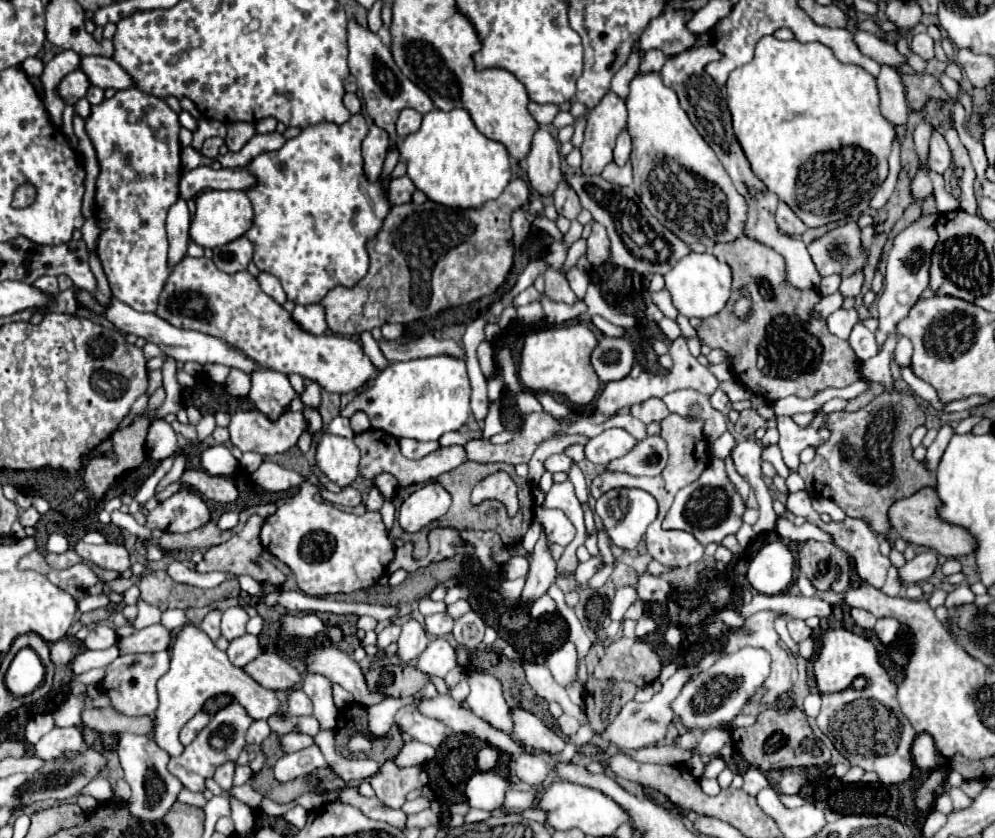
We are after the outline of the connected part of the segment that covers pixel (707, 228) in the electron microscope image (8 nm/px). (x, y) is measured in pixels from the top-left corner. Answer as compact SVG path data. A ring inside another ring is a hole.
M638 73L630 81L626 107L632 137L632 189L646 209L688 245L702 241L712 249L716 243L744 235L744 197L736 193L714 151L680 107L676 91L662 83L660 73Z

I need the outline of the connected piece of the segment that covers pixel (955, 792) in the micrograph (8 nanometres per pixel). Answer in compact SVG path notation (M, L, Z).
M960 788L950 789L948 793L950 793L950 797L952 797L954 809L964 809L964 807L968 807L968 805L972 803L972 799L970 799L970 797L966 797Z

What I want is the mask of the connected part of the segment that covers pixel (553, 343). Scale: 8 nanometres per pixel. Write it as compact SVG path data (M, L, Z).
M584 323L530 333L524 341L518 377L530 391L558 393L568 397L574 405L586 405L592 401L592 397L596 397L600 389L600 379L590 365L590 355L596 345L596 335Z

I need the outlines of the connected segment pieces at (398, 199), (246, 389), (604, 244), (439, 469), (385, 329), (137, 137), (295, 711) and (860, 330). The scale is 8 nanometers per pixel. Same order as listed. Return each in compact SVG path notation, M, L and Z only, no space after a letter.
M400 177L400 179L392 179L390 181L388 195L390 195L392 205L402 205L402 203L410 203L412 201L414 191L416 191L416 187L414 187L412 179L410 177Z
M232 369L230 371L230 377L226 379L226 391L230 395L236 395L236 397L246 397L250 393L250 377L246 373L242 373L240 369Z
M596 221L592 223L592 233L586 239L586 243L588 243L588 251L586 251L588 261L594 267L602 265L608 259L608 255L610 255L610 241L606 237L606 229L600 223L596 223Z
M368 429L360 435L354 437L354 443L360 447L362 451L362 459L360 459L360 473L366 477L366 479L374 479L376 475L380 473L392 473L396 477L396 481L406 487L406 485L412 485L412 483L424 483L424 481L430 481L430 479L436 479L438 475L446 473L446 471L452 471L456 469L460 463L466 461L466 449L462 445L452 445L452 447L440 447L436 449L434 453L422 457L422 459L406 459L402 453L400 453L400 447L396 443L396 439L380 429Z
M386 323L382 325L382 337L384 339L402 339L406 333L406 327L402 323Z
M138 89L118 91L112 99L104 99L92 107L86 119L86 131L94 143L100 163L98 191L96 191L96 217L102 225L96 255L108 277L112 295L132 307L134 311L154 311L158 295L172 273L168 263L168 237L166 237L166 215L178 199L180 179L180 121L178 115L160 97L152 97Z
M292 689L288 693L288 701L284 709L288 715L312 715L312 701L302 689Z
M856 323L852 329L852 349L860 353L860 361L866 361L878 353L878 345L874 339L874 333L866 329L862 323Z

